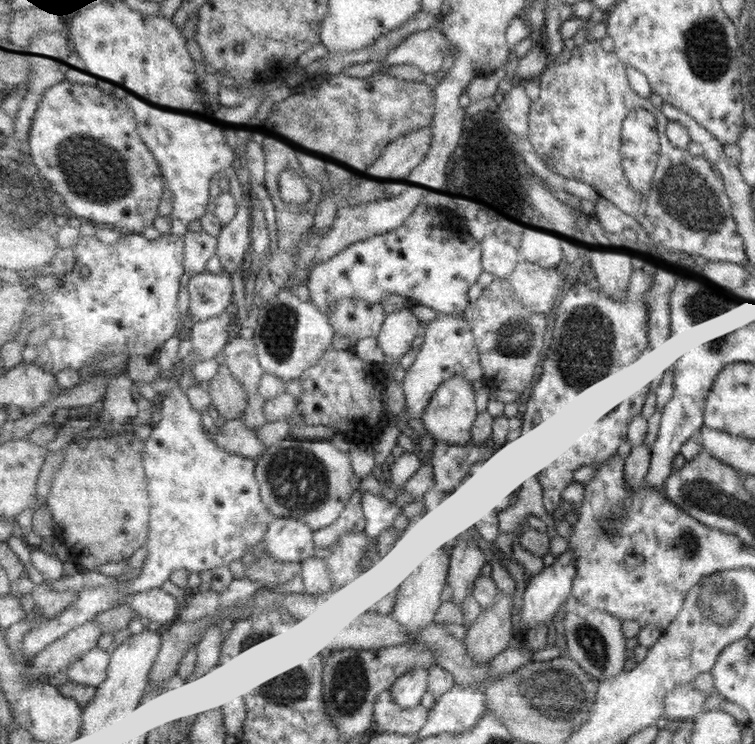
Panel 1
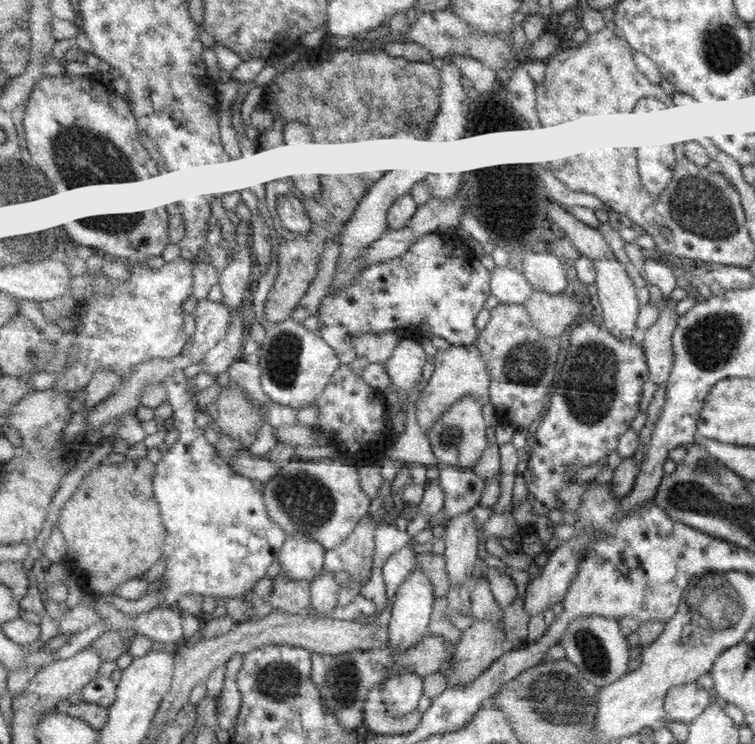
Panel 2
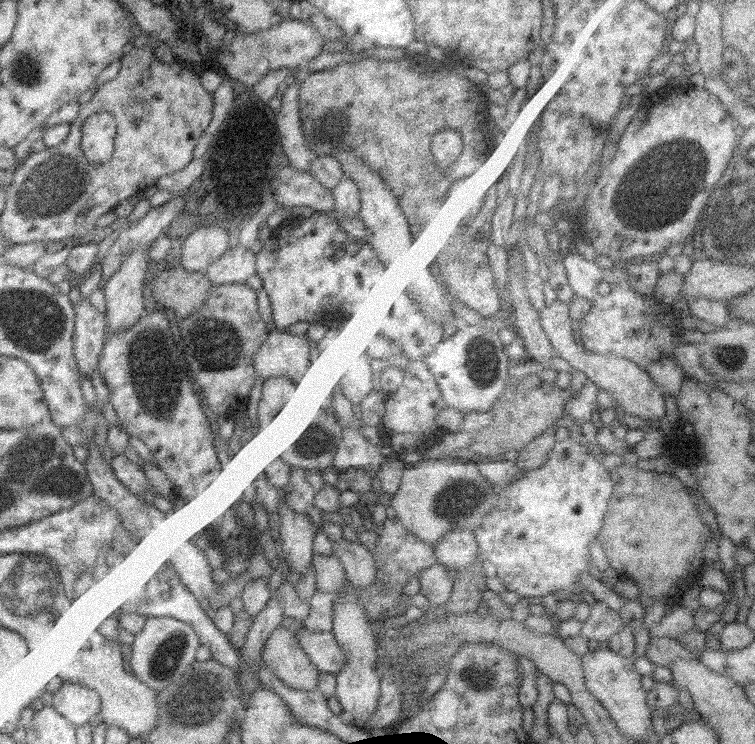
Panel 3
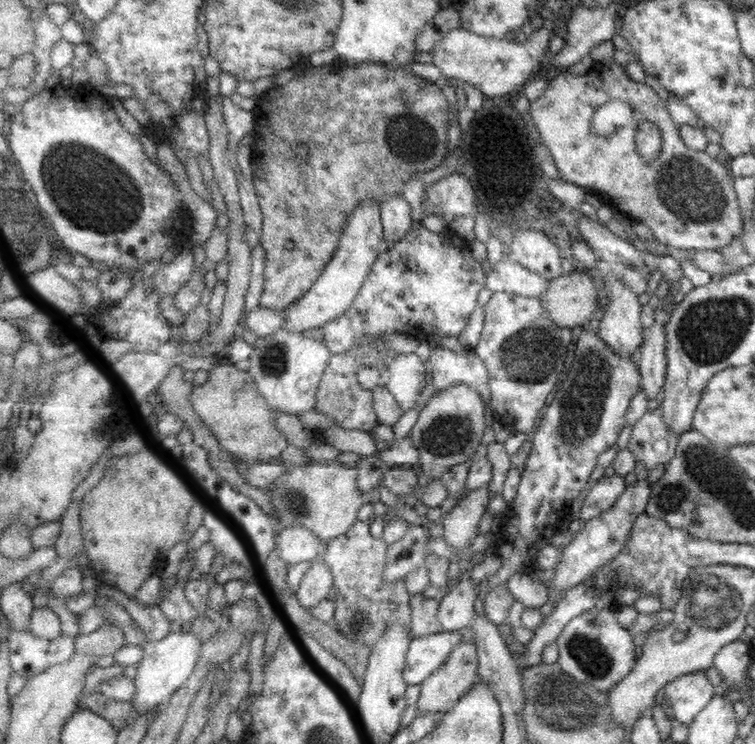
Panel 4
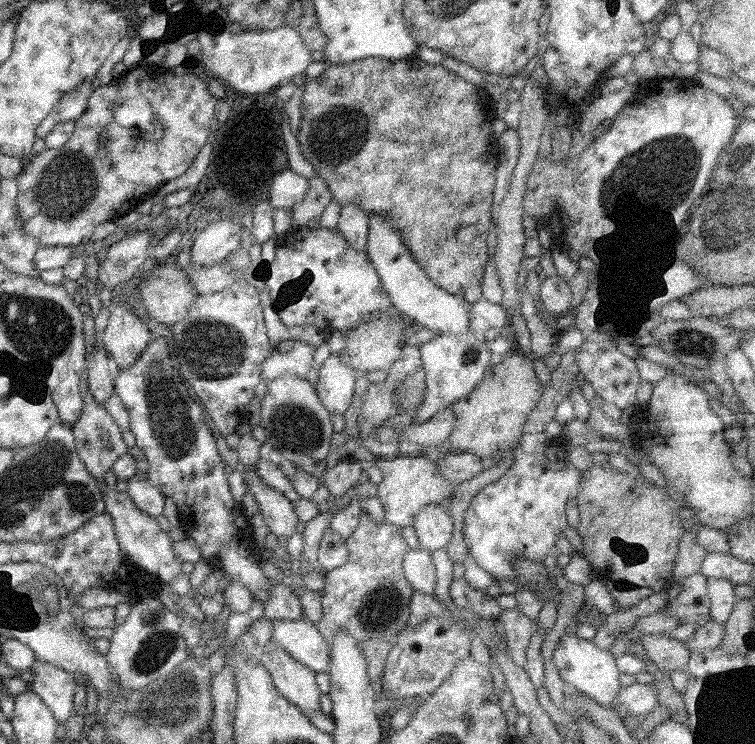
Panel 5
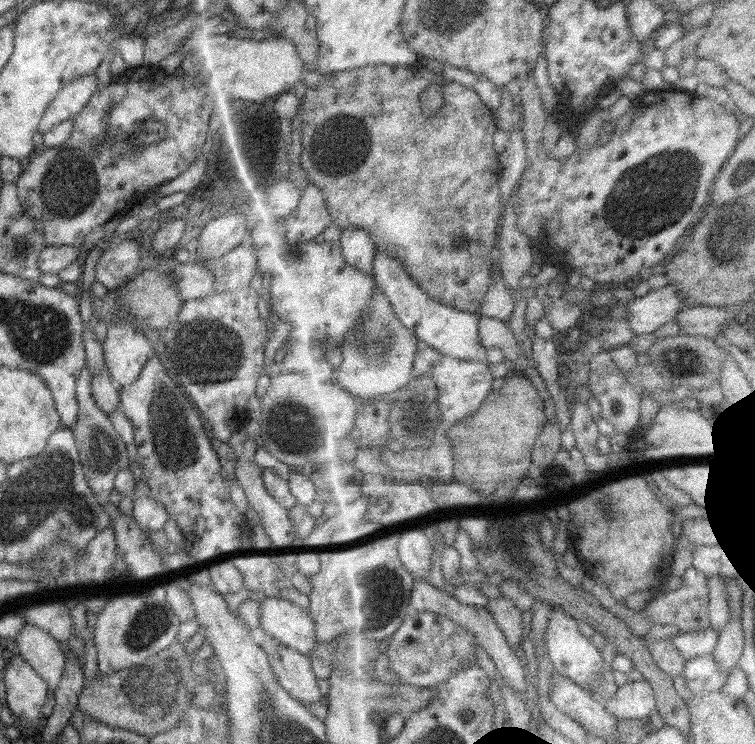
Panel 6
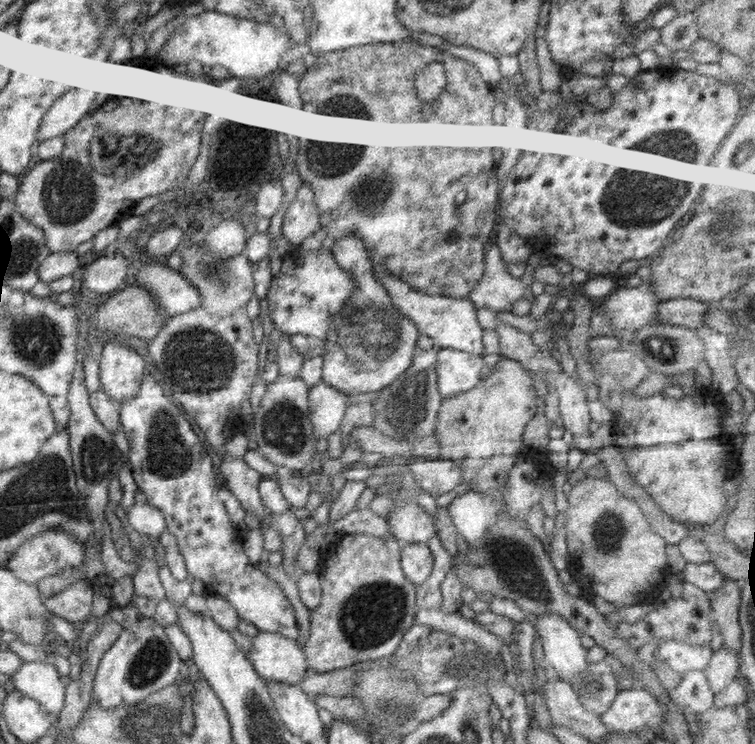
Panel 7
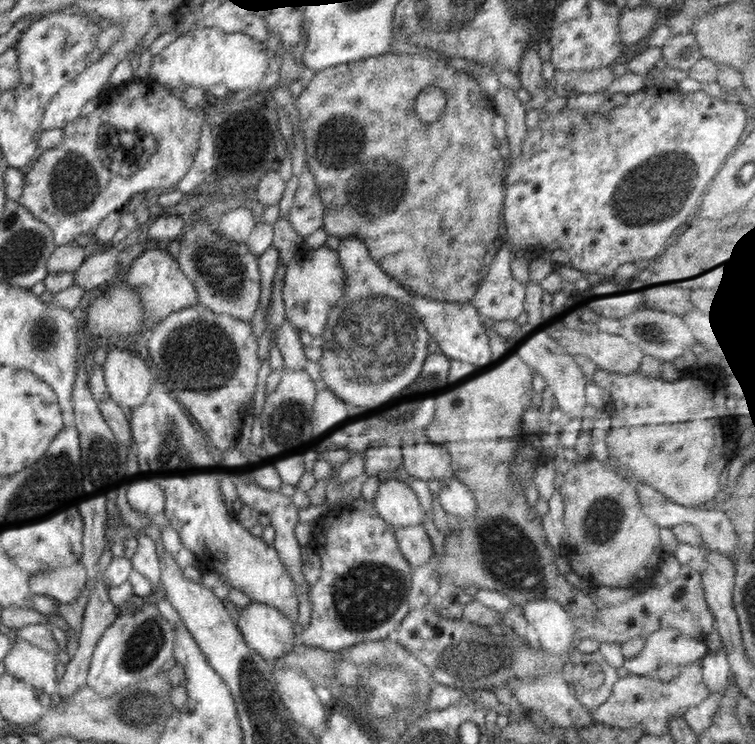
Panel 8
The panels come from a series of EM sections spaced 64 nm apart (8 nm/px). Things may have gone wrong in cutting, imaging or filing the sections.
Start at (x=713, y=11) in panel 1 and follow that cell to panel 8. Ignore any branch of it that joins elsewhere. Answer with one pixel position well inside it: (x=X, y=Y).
(x=52, y=52)

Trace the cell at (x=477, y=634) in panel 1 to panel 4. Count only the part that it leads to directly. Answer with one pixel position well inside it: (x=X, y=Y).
(x=439, y=693)

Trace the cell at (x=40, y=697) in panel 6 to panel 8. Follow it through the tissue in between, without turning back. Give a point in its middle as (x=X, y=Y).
(x=18, y=702)

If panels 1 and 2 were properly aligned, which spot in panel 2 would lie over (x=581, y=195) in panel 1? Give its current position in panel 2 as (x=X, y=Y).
(x=593, y=208)

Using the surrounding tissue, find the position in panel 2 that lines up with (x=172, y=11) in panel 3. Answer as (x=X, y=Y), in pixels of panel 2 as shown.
(x=575, y=0)

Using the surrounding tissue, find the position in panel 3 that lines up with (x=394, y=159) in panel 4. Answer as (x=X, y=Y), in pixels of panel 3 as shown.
(x=347, y=148)

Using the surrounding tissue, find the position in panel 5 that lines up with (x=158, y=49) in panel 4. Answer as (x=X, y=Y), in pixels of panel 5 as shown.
(x=590, y=45)

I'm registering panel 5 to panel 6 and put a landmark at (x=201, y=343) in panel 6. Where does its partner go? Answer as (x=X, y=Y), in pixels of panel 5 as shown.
(x=200, y=340)

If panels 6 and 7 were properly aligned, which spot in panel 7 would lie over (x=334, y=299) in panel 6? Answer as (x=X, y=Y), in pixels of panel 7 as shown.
(x=328, y=298)

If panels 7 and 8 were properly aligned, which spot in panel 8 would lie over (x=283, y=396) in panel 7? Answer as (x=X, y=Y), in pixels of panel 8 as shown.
(x=289, y=398)

